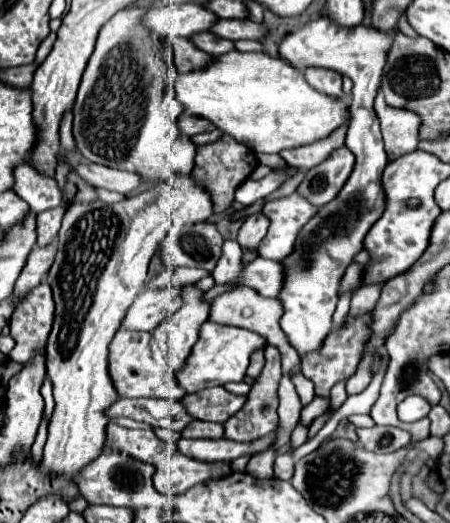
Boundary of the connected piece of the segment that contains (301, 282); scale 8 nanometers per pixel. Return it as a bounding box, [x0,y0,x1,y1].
[279,16,393,356]

